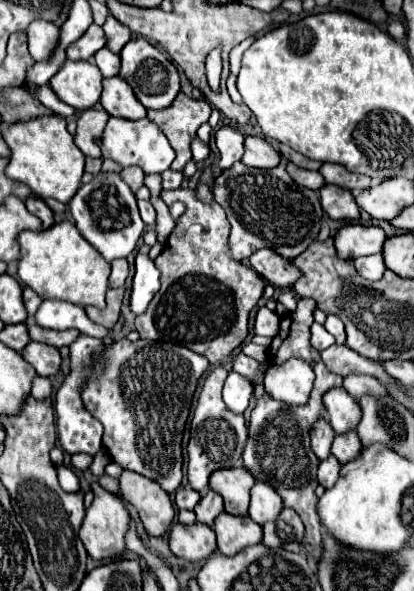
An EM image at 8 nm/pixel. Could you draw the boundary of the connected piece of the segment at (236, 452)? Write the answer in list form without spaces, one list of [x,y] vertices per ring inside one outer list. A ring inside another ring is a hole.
[[[218,366],[214,368],[202,386],[202,392],[198,396],[198,406],[192,418],[192,434],[190,434],[190,442],[188,442],[188,482],[194,490],[198,490],[200,494],[204,494],[208,490],[208,476],[218,470],[218,468],[232,468],[240,458],[242,458],[242,450],[246,444],[246,436],[248,436],[248,428],[244,422],[242,414],[234,414],[226,408],[224,400],[222,400],[222,386],[226,380],[228,372],[226,368]]]

